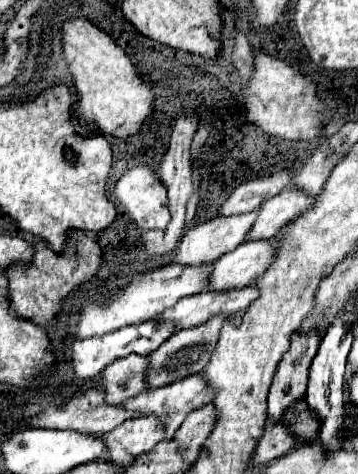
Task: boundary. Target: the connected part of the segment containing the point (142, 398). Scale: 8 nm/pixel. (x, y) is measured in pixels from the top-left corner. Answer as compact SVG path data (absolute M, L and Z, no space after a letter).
M197 373L179 383L171 383L149 393L139 393L137 397L127 399L121 407L143 415L155 415L165 427L165 439L171 441L183 419L191 411L203 407L203 403L209 403L209 399L207 391L203 391L203 379L199 379Z

